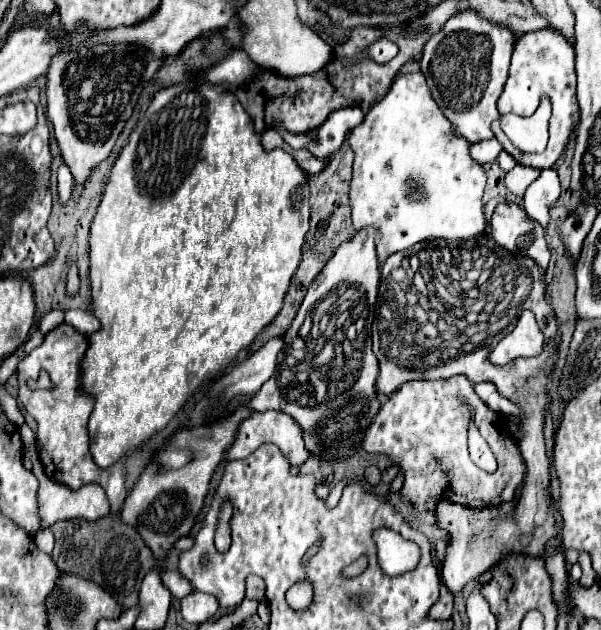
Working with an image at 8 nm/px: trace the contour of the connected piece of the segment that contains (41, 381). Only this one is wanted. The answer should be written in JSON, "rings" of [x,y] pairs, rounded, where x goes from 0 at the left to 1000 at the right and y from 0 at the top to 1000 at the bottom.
{"rings":[[[70,587],[65,592],[65,597],[60,602],[50,602],[45,606],[47,613],[58,619],[58,617],[80,617],[87,619],[88,610],[80,597],[80,592]]]}

